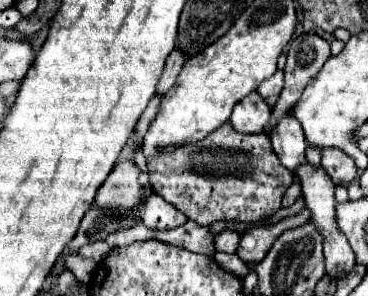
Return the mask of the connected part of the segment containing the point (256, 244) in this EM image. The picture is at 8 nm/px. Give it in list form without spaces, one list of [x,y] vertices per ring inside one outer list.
[[[305,207],[301,213],[297,213],[297,215],[293,215],[293,217],[285,217],[283,221],[279,221],[279,223],[275,223],[275,225],[251,229],[251,233],[241,235],[237,255],[239,255],[245,263],[257,263],[257,261],[261,261],[261,259],[269,253],[271,245],[275,243],[275,237],[279,237],[281,233],[285,233],[285,231],[289,231],[289,229],[301,227],[301,225],[307,223],[309,219],[311,219],[311,211]]]

